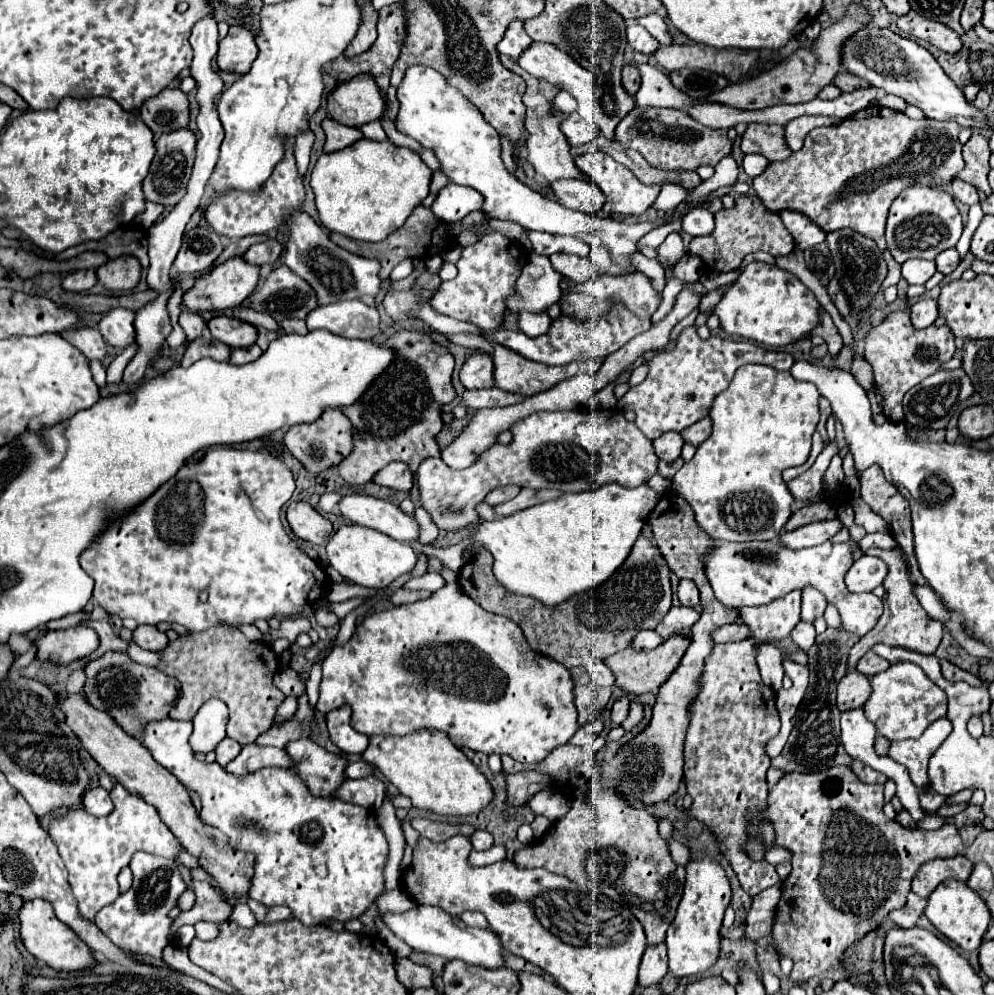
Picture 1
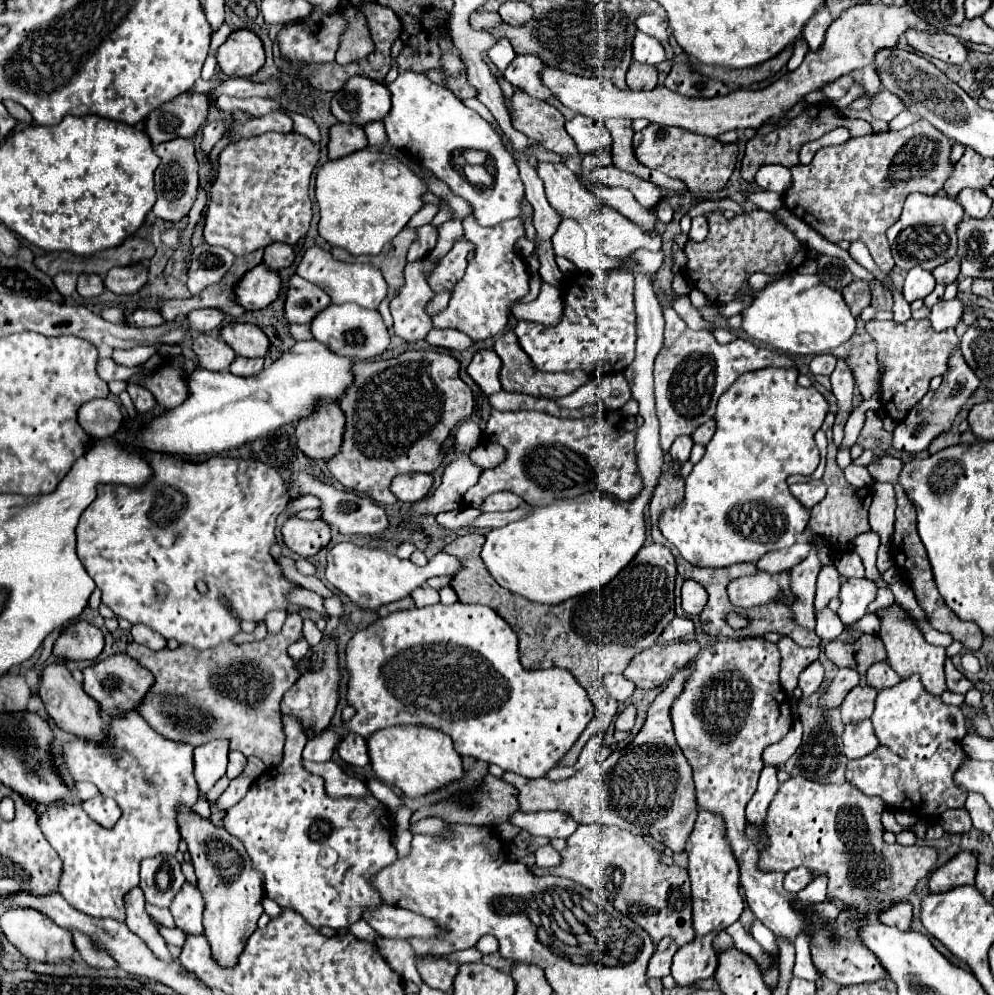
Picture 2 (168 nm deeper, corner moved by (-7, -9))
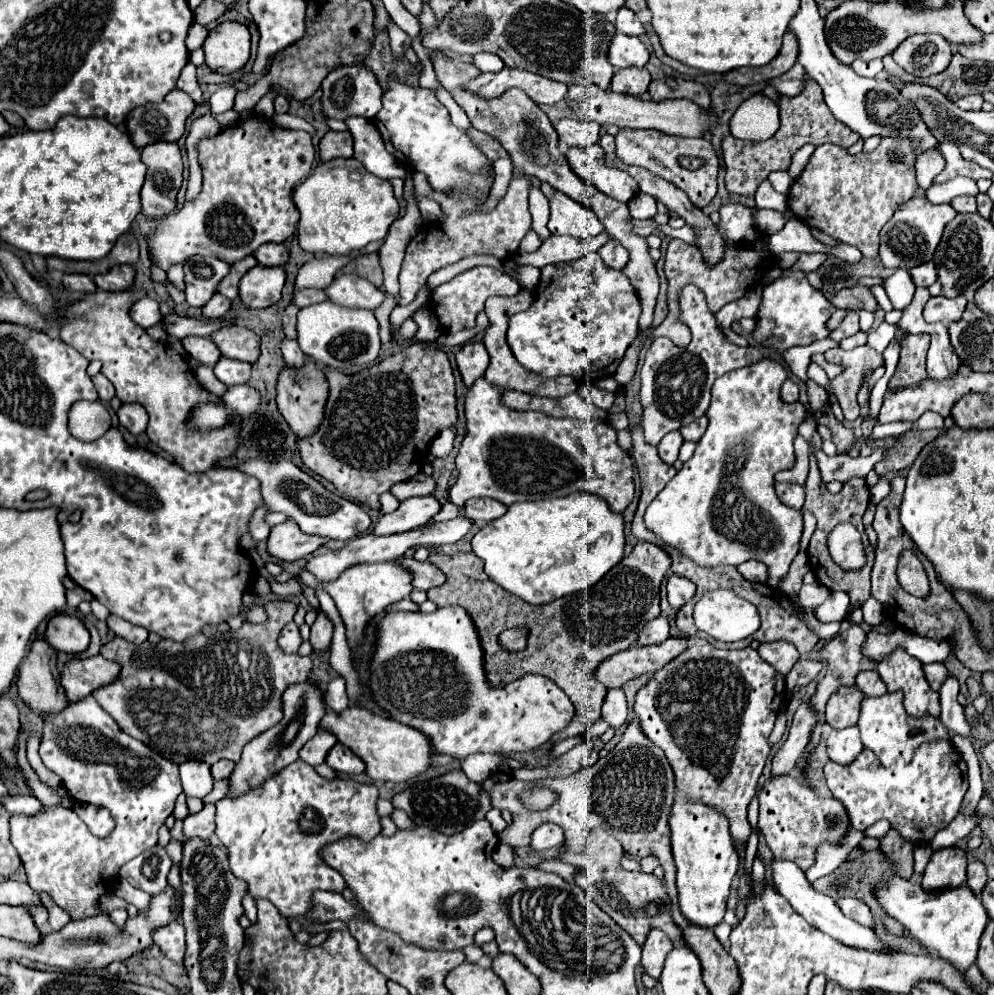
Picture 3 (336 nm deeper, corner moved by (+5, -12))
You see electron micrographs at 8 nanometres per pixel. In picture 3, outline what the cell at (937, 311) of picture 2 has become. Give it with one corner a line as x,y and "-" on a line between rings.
935,296
929,298
927,306
925,306
925,320
927,322
943,322
943,324
951,324
951,320
959,320
963,310
967,306
965,296
957,296
957,298
945,298
945,296

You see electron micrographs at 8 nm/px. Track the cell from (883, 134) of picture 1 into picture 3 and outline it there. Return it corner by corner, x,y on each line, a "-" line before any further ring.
883,138
881,144
869,154
859,152
853,156
845,148
839,148
833,144
817,146
807,168
791,186
791,192
787,196
789,210
805,224
819,228
821,232
829,234
831,238
835,238
843,244
851,244
851,246
859,248
861,254
867,258
875,258
877,250
879,250
881,228
893,216
893,212
903,202
907,202
913,196
913,192
917,190
915,168
913,168
915,158
917,158
917,154
913,152
909,140
893,140
893,138

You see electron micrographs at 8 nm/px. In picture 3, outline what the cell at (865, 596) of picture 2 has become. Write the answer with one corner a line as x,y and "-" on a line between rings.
831,592
831,596
813,610
819,622
843,622
849,608
849,596
845,592

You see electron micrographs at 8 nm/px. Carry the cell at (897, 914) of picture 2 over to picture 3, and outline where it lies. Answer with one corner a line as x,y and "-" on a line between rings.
837,898
835,900
837,906
841,906
841,912
845,916
849,916
851,920
863,924
863,926
871,926
873,924
873,916
871,916
871,910
857,898

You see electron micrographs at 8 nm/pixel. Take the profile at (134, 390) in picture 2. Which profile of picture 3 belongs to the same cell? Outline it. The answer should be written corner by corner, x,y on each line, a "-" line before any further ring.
123,404
119,410
117,410
117,416
119,416
119,422
121,426
131,432
133,436
139,436
145,432
147,428
147,412
141,404

